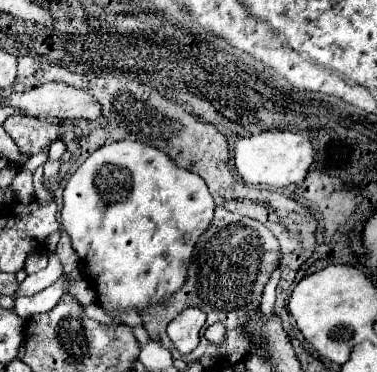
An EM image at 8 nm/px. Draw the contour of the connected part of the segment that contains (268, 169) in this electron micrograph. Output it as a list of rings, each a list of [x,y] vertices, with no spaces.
[[[261,132],[235,142],[235,168],[247,184],[265,184],[269,188],[287,188],[301,184],[315,160],[313,144],[295,132]]]

